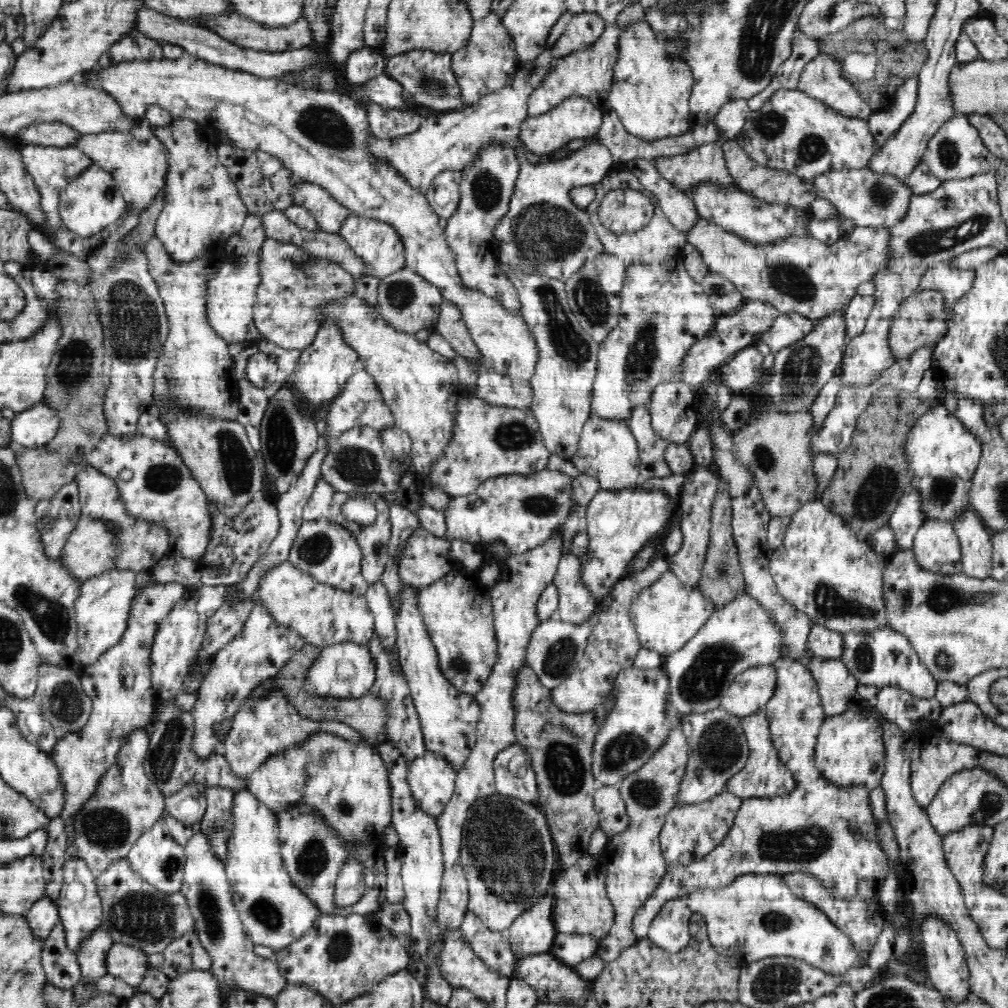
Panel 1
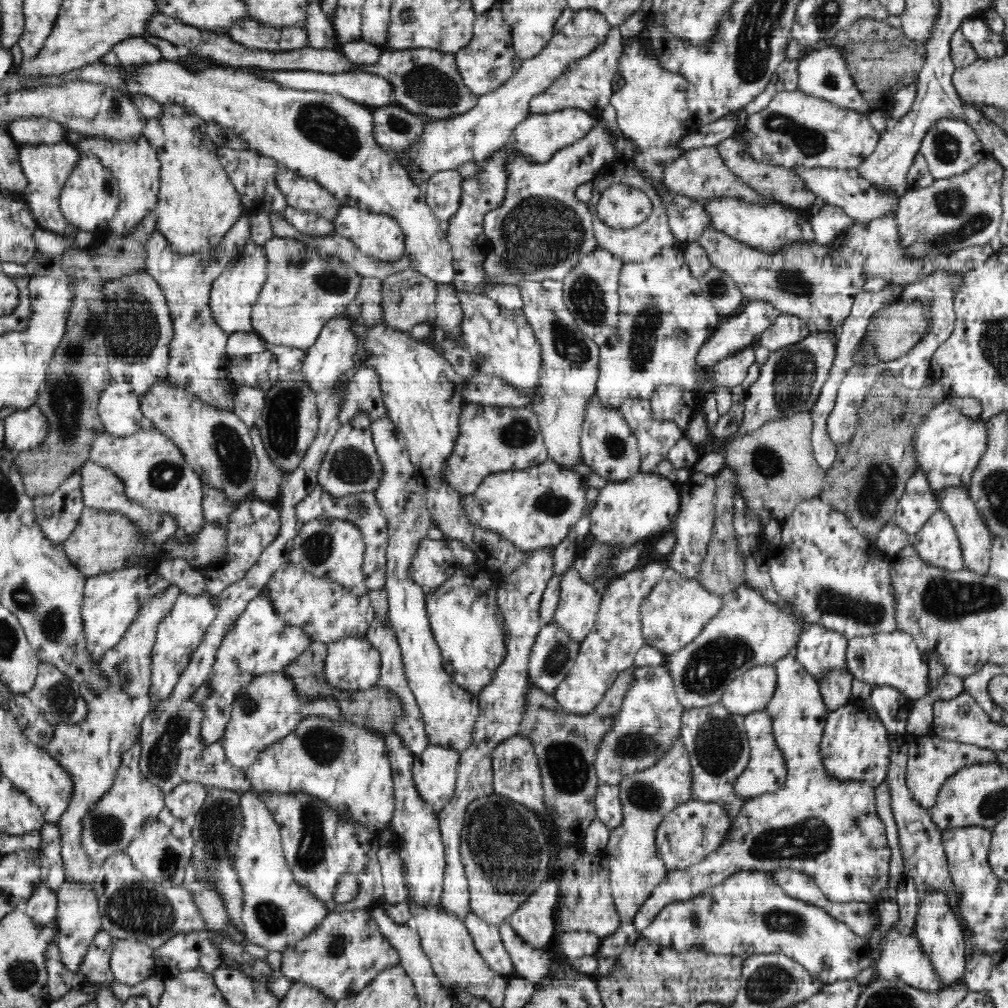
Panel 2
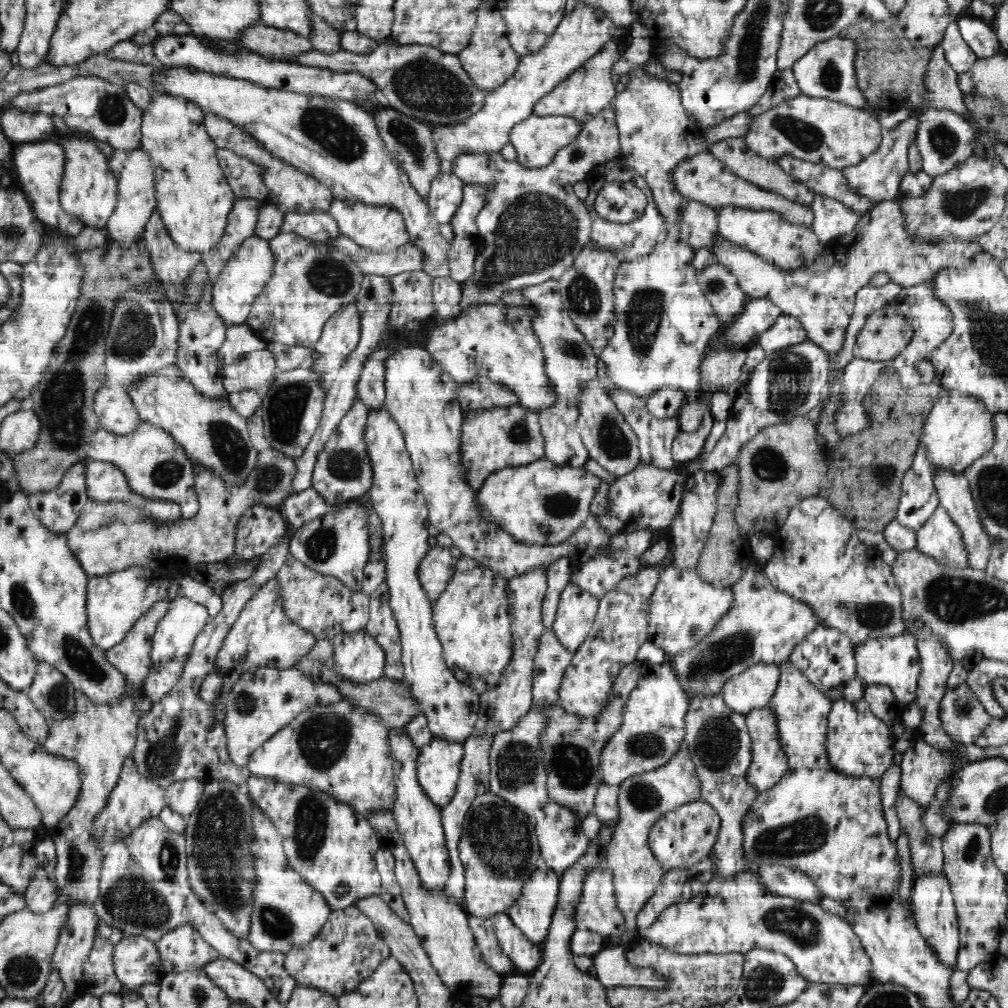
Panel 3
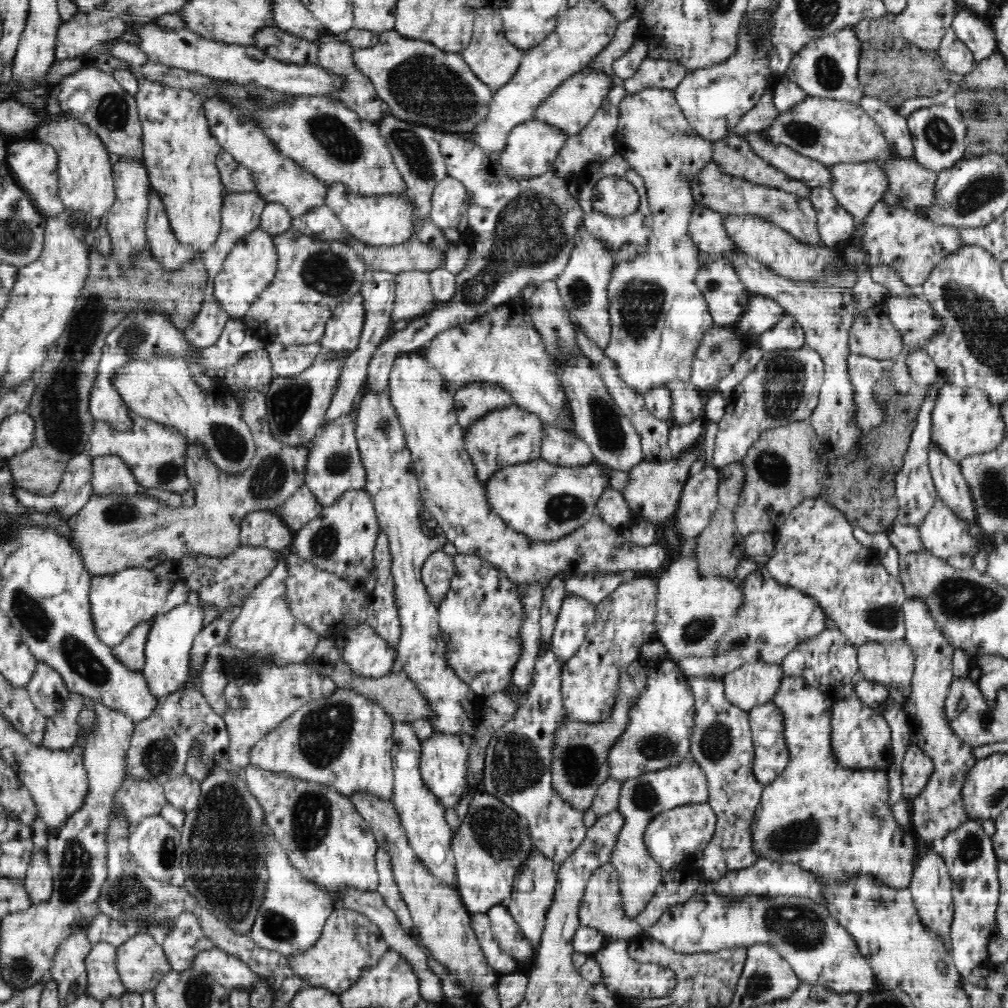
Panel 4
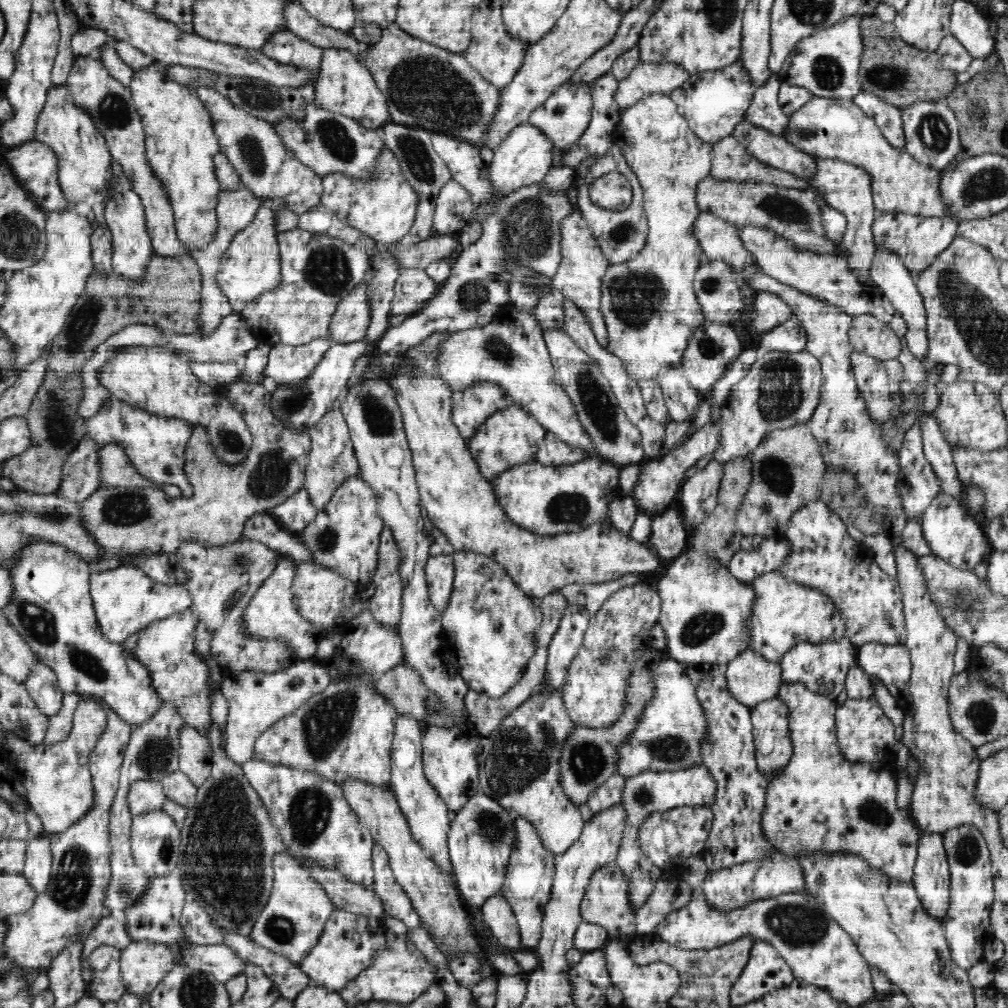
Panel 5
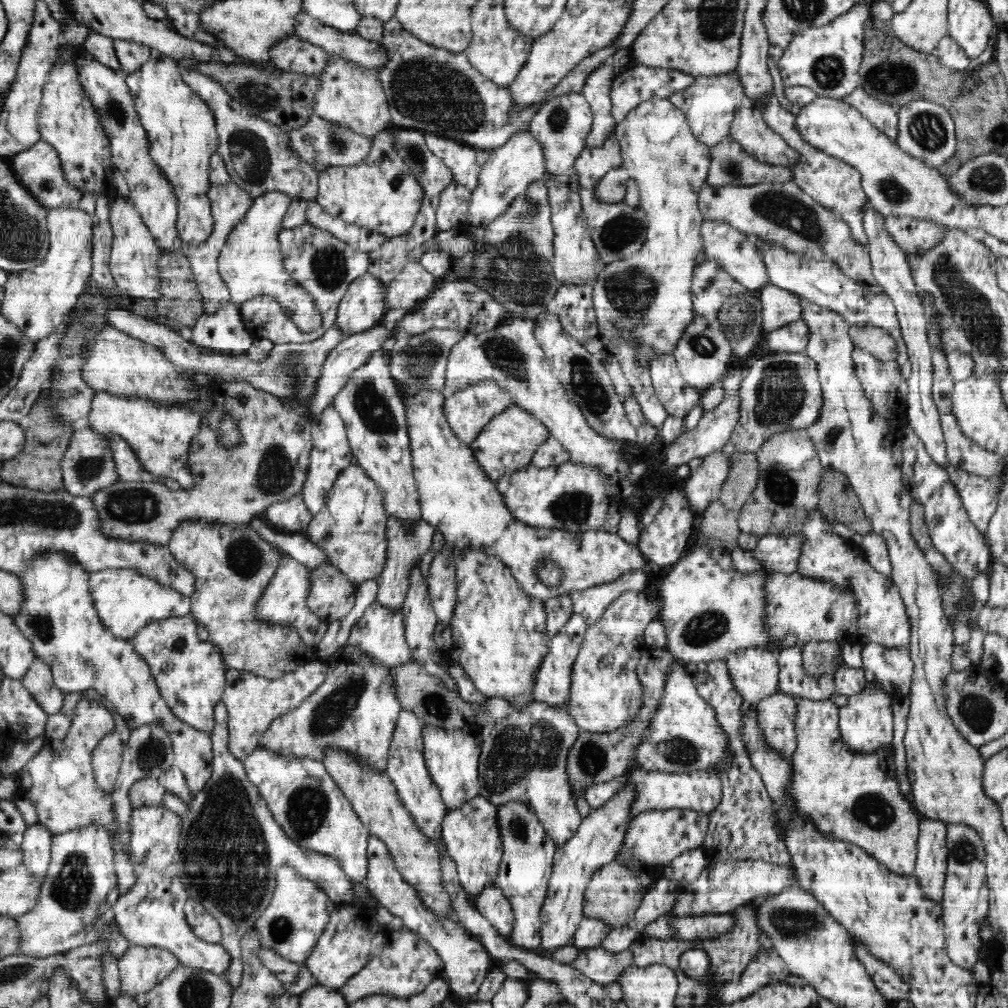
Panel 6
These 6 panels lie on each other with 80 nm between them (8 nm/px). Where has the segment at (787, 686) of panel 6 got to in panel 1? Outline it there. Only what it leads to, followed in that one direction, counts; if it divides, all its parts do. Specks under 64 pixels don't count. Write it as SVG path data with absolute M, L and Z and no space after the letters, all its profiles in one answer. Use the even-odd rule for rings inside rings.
M812 625L807 636L807 648L815 658L840 659L843 644L843 633L832 632L819 625Z

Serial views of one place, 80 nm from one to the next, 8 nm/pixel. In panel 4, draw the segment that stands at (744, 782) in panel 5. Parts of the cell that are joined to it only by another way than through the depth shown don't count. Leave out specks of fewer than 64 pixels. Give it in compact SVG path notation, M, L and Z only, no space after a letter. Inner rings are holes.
M702 677L689 678L692 693L694 694L694 730L690 736L691 758L702 767L706 779L708 779L708 802L715 812L717 821L715 831L703 852L702 863L703 876L712 882L722 878L727 872L748 868L759 858L752 847L752 829L750 824L754 820L756 806L760 804L764 785L758 782L752 773L752 762L754 760L754 746L752 742L752 731L749 725L748 711L736 707L726 699L723 678L704 679Z

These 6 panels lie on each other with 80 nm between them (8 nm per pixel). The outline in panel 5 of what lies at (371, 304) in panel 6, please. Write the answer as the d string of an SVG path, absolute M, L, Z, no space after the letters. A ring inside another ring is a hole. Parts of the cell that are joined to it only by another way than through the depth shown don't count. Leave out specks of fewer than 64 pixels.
M362 281L338 304L330 320L328 337L334 343L353 343L364 339L370 326L370 303L368 287Z

